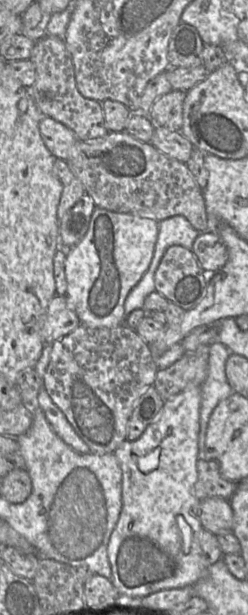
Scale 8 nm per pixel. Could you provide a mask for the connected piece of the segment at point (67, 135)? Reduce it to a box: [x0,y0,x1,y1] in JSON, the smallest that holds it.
[39,117,80,160]

